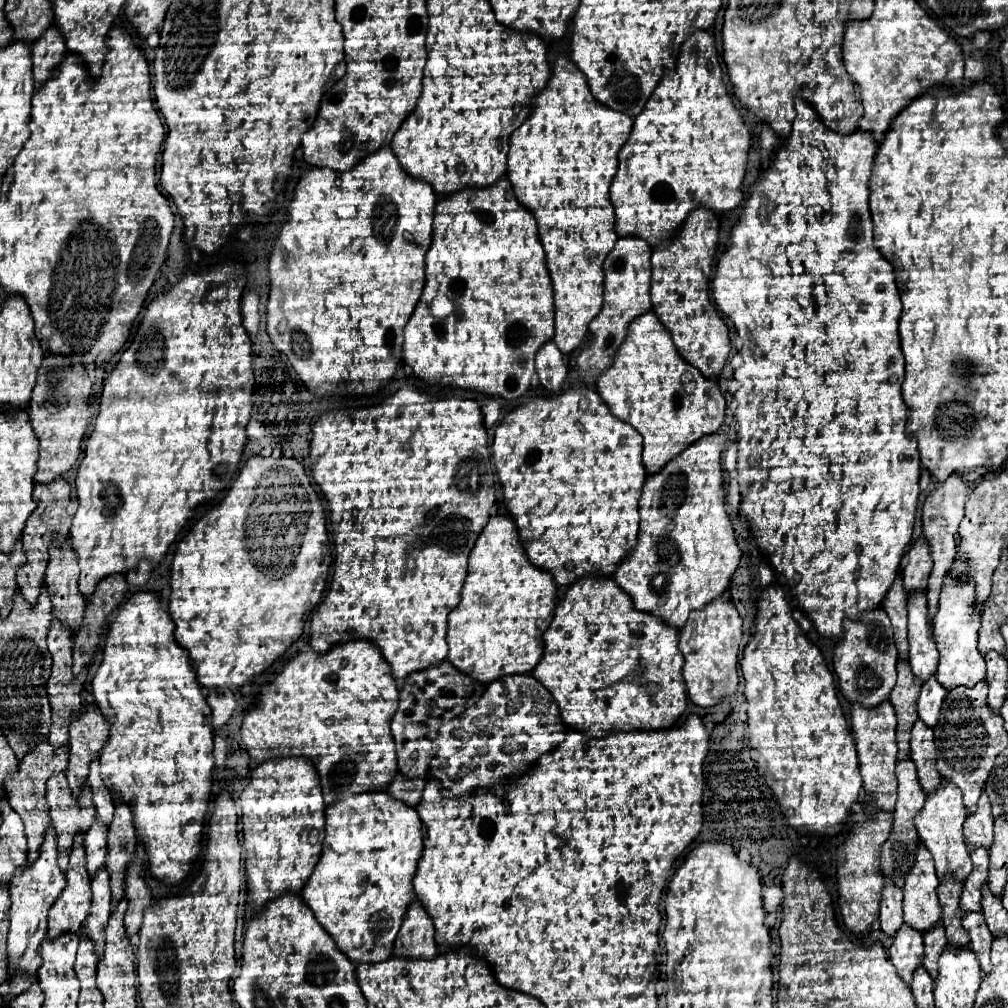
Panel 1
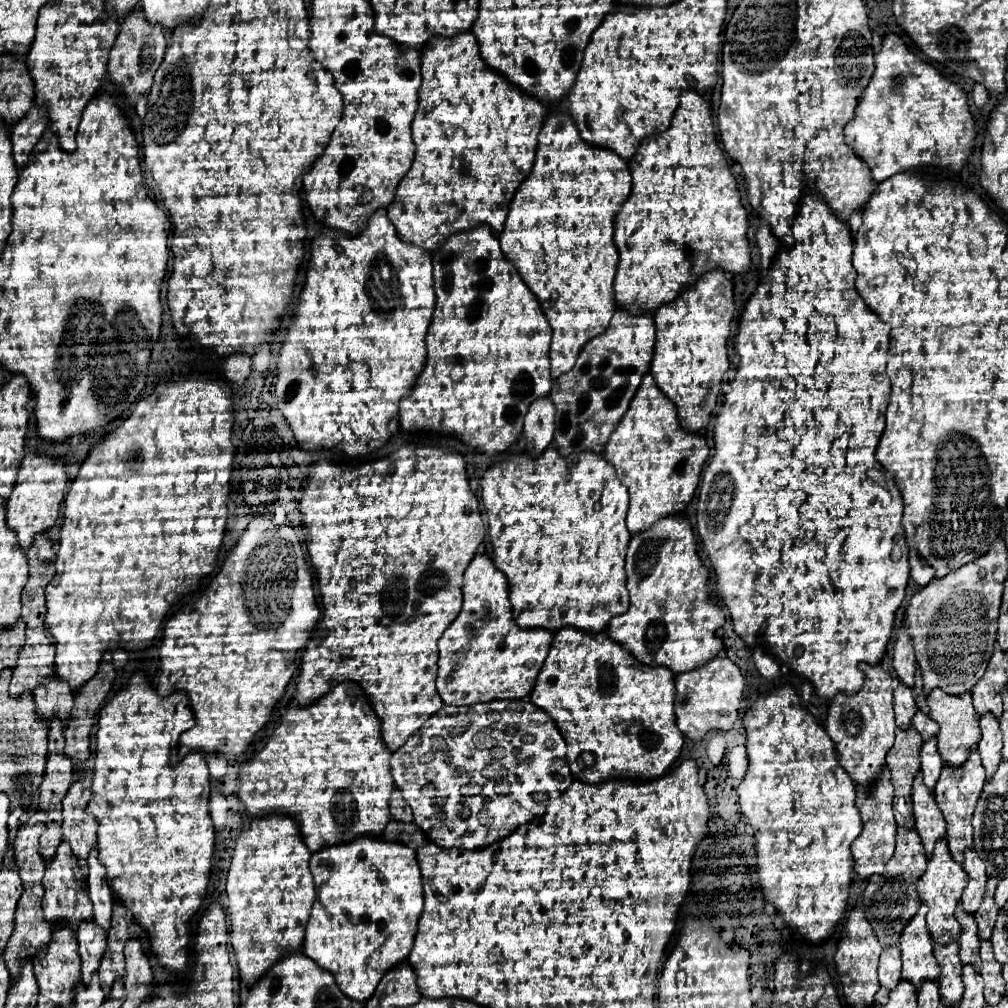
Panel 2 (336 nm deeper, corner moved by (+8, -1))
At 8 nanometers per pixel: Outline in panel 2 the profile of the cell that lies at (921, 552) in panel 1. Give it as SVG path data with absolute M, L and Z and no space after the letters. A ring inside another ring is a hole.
M900 627L898 639L894 643L894 657L892 665L896 671L896 677L906 685L914 687L914 673L916 673L916 659L912 655L912 639L908 639L908 629Z

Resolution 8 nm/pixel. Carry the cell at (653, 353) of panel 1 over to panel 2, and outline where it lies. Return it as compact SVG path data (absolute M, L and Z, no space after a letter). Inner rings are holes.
M650 373L644 375L630 409L618 423L604 451L604 459L612 463L616 477L630 493L630 509L626 517L630 535L638 535L650 529L658 519L678 515L686 509L694 497L708 455L710 449L706 439L702 435L684 433L678 423L674 403L660 393Z

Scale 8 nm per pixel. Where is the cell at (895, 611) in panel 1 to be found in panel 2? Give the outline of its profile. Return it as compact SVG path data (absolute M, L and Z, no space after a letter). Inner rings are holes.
M898 683L898 687L894 689L894 711L896 711L896 725L902 731L912 727L912 717L918 711L918 707L914 703L912 689L904 687L902 683Z

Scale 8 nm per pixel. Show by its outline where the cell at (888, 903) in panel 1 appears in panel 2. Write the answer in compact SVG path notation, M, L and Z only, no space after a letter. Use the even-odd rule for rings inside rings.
M888 947L882 951L880 955L880 965L878 965L878 979L880 985L886 991L896 989L896 985L900 983L900 967L902 967L902 959L900 959L900 949L898 947Z

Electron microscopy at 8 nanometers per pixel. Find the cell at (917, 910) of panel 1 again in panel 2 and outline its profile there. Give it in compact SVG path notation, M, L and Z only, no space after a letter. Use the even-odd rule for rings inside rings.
M922 905L898 941L902 951L902 979L910 981L916 991L924 981L938 981L940 977L940 967L932 955L932 939L928 939L926 911L928 907Z

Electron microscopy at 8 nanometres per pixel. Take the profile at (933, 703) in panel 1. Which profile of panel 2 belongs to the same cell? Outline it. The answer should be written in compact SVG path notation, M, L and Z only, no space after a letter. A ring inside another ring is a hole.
M930 739L928 743L922 745L922 751L920 751L920 759L922 759L922 775L924 775L924 785L934 791L934 785L940 777L940 771L944 767L942 759L940 759L940 753L936 751L936 739Z

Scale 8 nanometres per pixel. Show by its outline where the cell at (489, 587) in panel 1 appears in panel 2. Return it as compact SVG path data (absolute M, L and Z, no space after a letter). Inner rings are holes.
M476 555L464 573L464 605L452 625L438 639L438 679L436 689L446 705L474 705L494 699L522 699L530 695L536 677L550 651L550 631L520 631L512 619L512 607L508 599L508 581L498 571L488 555Z

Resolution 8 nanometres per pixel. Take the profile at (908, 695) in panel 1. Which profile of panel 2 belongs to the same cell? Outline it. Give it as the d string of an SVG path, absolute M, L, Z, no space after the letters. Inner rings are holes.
M914 729L896 731L896 743L888 753L886 765L890 769L890 781L894 785L894 815L898 827L914 829L912 811L912 781L920 771L920 733Z

